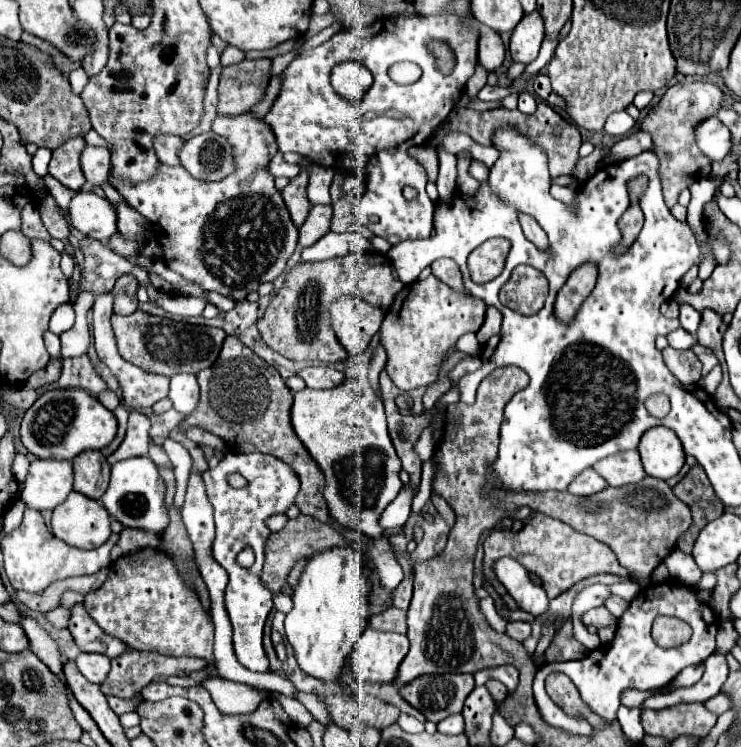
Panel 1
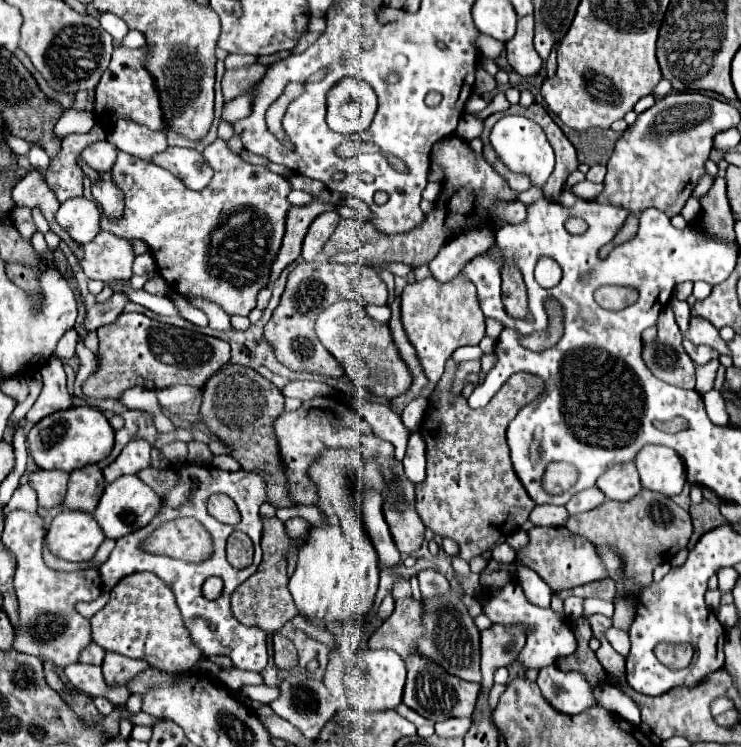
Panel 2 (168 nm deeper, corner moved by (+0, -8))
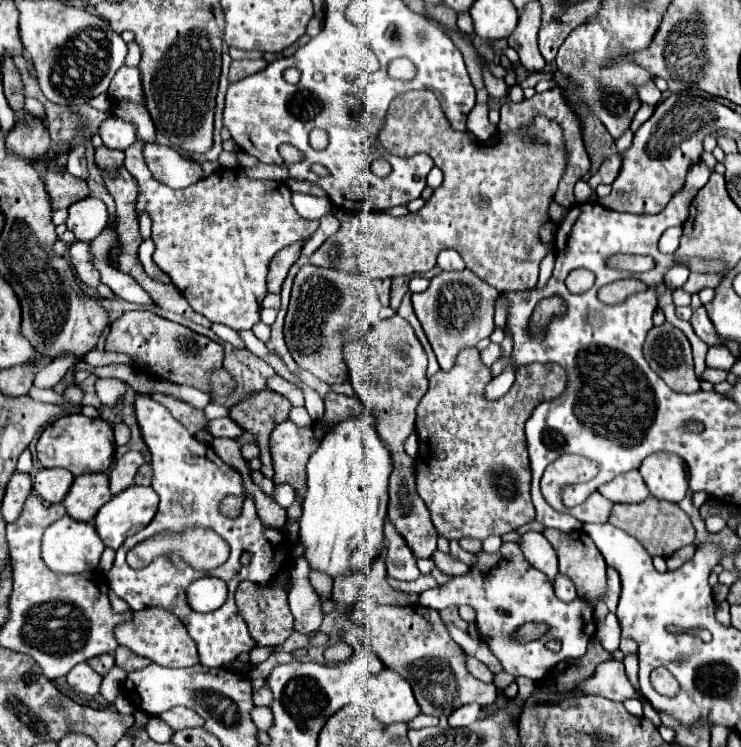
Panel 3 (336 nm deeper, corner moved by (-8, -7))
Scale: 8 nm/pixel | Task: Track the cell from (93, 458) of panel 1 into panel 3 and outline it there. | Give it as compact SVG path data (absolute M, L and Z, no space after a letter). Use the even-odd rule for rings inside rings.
M87 473L75 477L63 505L77 521L93 521L97 511L111 499L109 479L105 473Z

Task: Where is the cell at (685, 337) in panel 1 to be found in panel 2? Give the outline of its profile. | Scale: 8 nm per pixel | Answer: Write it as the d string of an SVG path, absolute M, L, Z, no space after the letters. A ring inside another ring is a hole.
M687 338L683 340L683 348L685 348L685 352L691 356L691 360L693 360L695 364L707 364L707 362L713 360L713 358L719 358L719 352L715 352L713 348L695 346L695 344L691 344Z

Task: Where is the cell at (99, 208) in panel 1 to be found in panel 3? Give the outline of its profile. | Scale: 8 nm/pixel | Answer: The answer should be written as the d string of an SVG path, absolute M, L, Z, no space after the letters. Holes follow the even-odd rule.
M85 197L69 207L67 229L77 237L77 241L95 239L107 225L109 213L101 199Z

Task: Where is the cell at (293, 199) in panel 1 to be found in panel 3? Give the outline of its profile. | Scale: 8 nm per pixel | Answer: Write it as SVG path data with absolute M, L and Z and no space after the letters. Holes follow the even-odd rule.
M295 243L295 245L289 245L287 249L281 249L275 259L271 259L271 265L269 265L269 275L267 275L267 291L269 293L279 293L281 291L281 285L287 277L287 271L289 267L299 259L299 251L301 251L303 243Z

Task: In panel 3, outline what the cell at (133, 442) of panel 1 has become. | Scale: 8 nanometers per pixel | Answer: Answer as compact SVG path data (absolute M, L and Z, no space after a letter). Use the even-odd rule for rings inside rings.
M129 451L121 459L117 459L113 469L111 469L111 473L109 473L109 489L111 489L111 493L119 495L127 487L131 487L133 485L133 477L135 477L137 469L143 463L145 463L145 459L137 451Z

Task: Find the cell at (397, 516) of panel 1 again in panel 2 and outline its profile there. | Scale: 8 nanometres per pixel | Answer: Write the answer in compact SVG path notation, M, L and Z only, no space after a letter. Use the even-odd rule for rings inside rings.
M411 434L409 438L409 446L407 446L407 454L403 460L405 466L405 476L417 486L421 480L425 480L425 444L421 434Z

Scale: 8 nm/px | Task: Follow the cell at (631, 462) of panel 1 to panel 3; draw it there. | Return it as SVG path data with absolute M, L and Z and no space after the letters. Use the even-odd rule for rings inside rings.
M629 471L619 475L607 485L599 487L601 495L613 503L641 503L649 497L649 489L643 483L639 471Z

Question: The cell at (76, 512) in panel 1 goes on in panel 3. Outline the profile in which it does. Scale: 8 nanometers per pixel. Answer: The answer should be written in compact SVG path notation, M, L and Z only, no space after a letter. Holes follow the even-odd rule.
M65 515L45 529L43 543L41 543L41 557L51 571L63 573L63 575L77 575L77 573L85 573L85 571L95 571L103 549L105 549L105 545L99 539L99 535L91 523L75 521L73 517Z

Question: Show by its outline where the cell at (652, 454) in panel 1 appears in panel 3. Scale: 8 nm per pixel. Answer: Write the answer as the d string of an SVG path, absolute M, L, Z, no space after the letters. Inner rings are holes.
M673 453L649 455L639 473L653 497L679 503L687 493L687 467L683 459Z

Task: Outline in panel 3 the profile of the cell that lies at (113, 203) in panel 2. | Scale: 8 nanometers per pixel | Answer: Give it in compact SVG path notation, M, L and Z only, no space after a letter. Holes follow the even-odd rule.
M101 145L101 147L95 149L95 163L101 169L107 169L107 171L115 173L123 165L123 151L115 151L115 149L109 149L109 147Z

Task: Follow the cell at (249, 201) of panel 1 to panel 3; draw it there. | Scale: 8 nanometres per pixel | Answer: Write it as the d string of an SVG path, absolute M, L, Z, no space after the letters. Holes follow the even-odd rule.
M135 141L131 147L127 147L123 167L139 183L137 211L149 211L153 219L151 239L157 245L153 261L171 275L173 283L185 295L195 313L205 315L211 323L221 323L235 331L253 329L253 325L259 323L261 301L267 295L265 277L269 261L283 247L293 245L301 239L309 239L317 231L319 221L303 219L295 211L295 207L291 205L291 191L285 183L255 181L245 177L237 169L219 169L187 189L171 189L151 177L151 171L147 169L141 155L141 147L143 141Z

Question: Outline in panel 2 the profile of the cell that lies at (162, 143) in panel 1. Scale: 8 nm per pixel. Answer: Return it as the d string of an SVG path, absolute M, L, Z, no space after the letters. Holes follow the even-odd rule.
M119 120L115 130L107 136L109 142L113 142L119 150L139 156L147 162L151 162L151 156L165 152L167 148L167 136L165 132L153 132L147 126Z

